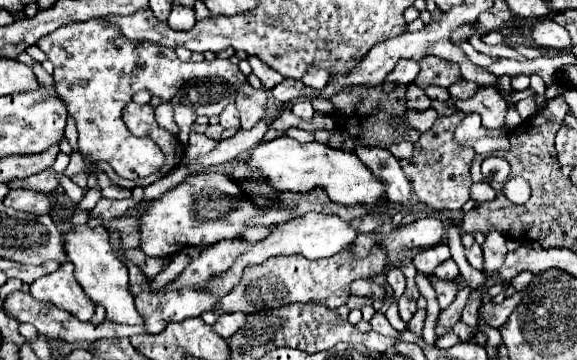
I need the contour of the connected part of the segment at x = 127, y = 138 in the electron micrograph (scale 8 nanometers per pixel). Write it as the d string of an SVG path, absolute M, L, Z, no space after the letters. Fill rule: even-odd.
M88 20L82 24L62 26L38 40L38 48L44 50L48 60L54 64L52 76L56 90L66 100L68 112L76 120L80 152L94 164L108 162L118 176L128 180L146 178L158 172L158 168L164 164L162 150L156 148L152 140L132 136L122 122L122 108L138 90L144 88L162 100L172 100L172 96L193 78L219 76L228 81L236 92L236 106L240 110L242 128L248 130L256 126L268 110L266 92L252 88L240 70L236 72L236 66L232 66L229 59L180 62L172 48L128 40L120 28L108 20Z

